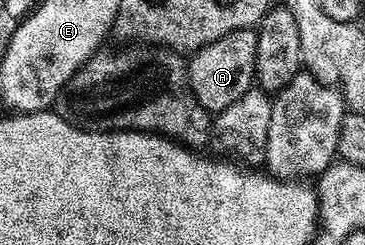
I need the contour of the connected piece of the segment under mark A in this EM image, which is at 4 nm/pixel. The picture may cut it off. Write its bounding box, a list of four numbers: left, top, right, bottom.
[187,28,257,114]

